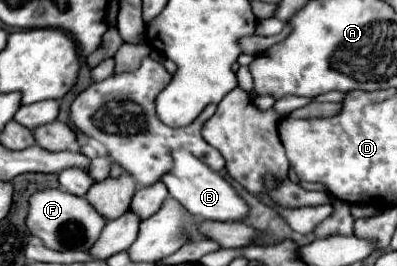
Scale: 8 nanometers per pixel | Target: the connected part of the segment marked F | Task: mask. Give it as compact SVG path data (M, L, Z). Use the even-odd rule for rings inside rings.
M46 188L28 198L26 228L50 250L88 250L98 238L102 224L106 224L106 220L84 198L66 194L64 190Z

